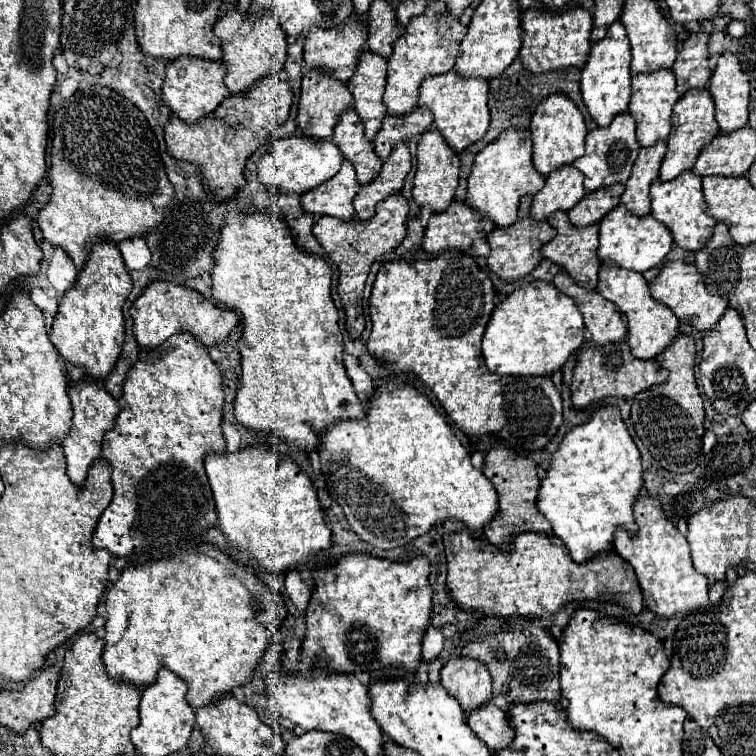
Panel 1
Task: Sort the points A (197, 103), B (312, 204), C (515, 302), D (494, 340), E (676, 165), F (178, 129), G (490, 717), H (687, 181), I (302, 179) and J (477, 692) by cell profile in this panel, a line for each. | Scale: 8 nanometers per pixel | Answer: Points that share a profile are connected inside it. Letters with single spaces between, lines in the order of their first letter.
A
B
C D
E
F
G
H
I
J

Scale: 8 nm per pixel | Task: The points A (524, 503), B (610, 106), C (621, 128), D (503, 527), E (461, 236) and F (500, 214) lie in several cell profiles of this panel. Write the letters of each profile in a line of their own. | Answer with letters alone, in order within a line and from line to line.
A D
B
C
E
F

